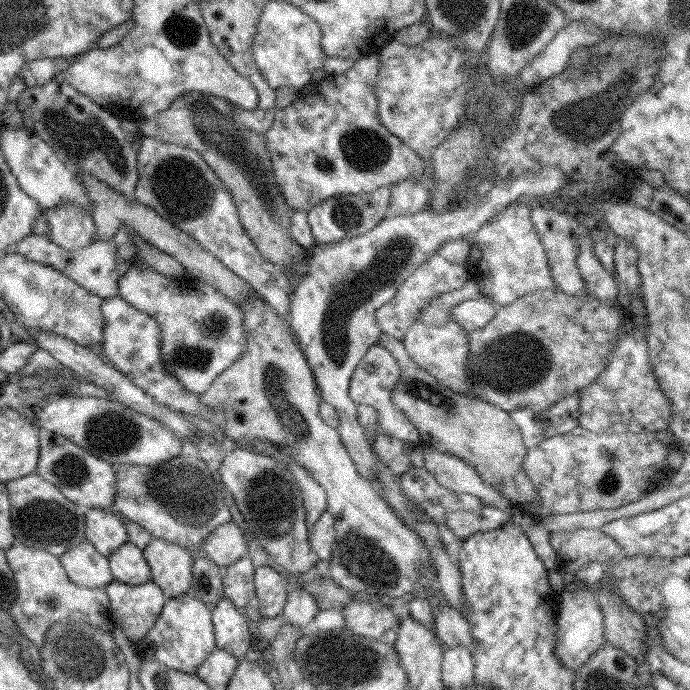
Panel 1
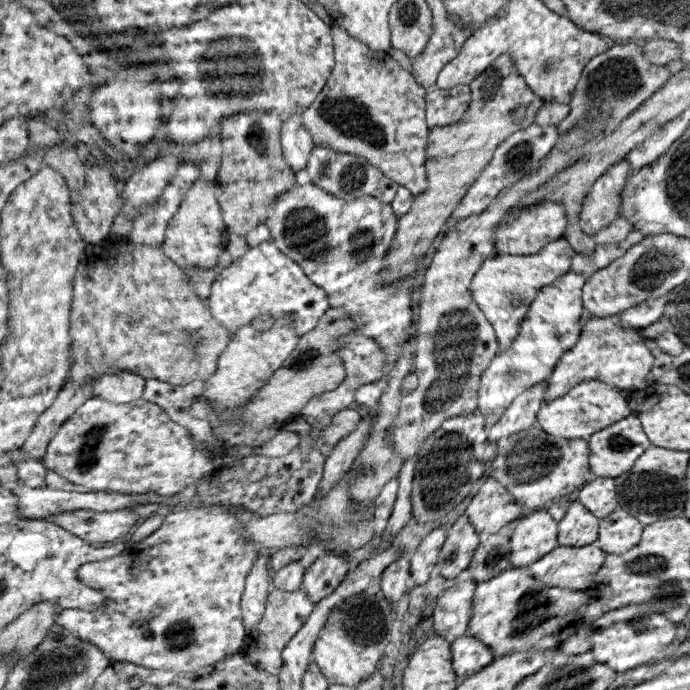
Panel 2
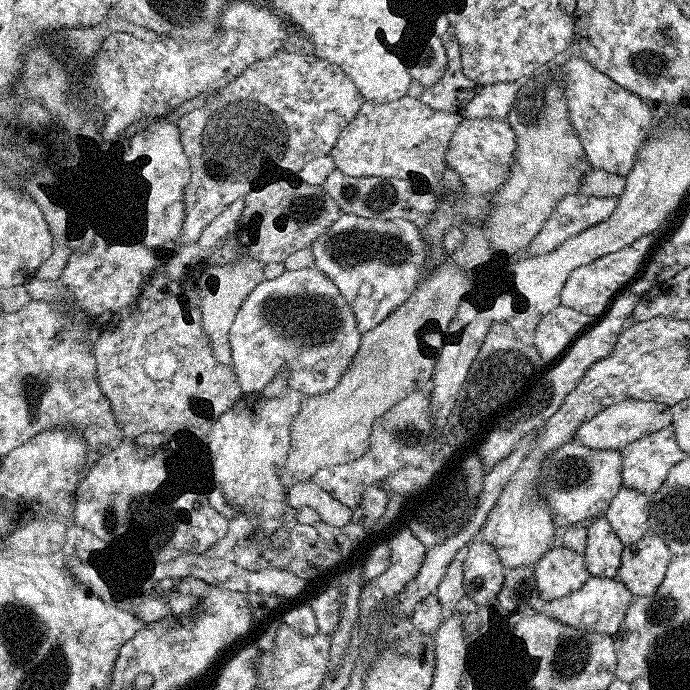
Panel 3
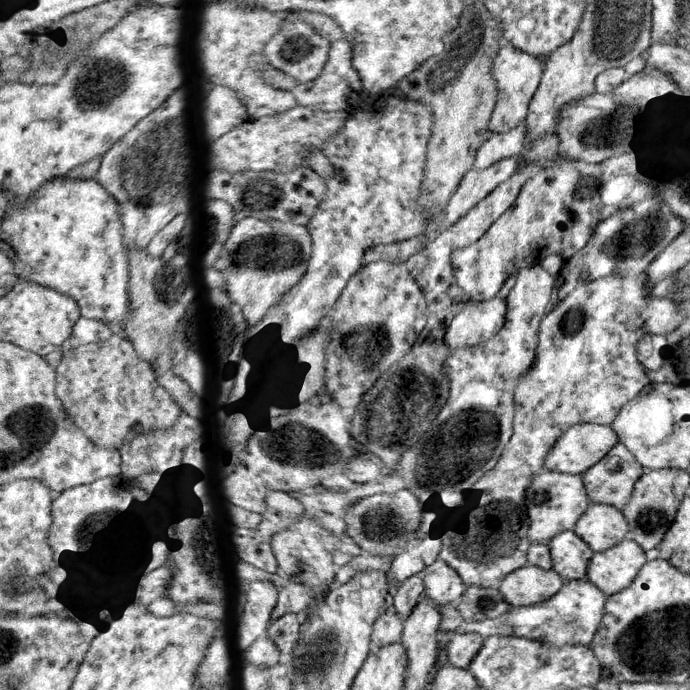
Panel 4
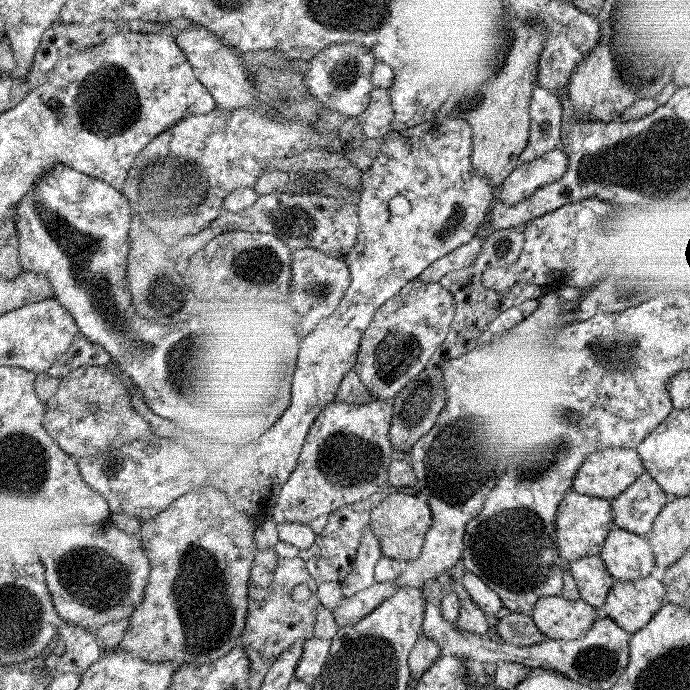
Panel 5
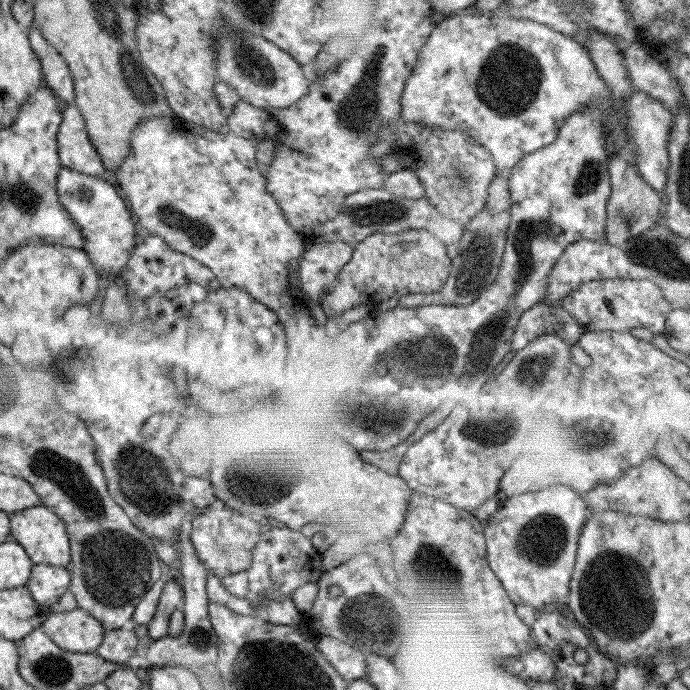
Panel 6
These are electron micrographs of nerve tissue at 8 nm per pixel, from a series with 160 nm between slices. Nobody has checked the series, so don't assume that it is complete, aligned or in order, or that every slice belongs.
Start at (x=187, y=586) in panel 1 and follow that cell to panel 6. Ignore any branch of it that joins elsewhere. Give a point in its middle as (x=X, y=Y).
(x=75, y=632)

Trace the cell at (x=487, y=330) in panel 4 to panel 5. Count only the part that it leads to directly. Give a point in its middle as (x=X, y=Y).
(x=514, y=316)

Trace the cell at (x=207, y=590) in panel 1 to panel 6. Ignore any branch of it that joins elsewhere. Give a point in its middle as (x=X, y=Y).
(x=116, y=646)

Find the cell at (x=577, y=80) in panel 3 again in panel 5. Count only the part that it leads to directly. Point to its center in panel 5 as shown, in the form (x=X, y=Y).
(x=546, y=114)

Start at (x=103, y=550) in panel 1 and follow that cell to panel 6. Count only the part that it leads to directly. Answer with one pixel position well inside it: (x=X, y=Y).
(x=5, y=567)

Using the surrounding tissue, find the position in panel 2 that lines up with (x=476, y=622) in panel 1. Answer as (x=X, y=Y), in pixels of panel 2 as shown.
(x=235, y=577)

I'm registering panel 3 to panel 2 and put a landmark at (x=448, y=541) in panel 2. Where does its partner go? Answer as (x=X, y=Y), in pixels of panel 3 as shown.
(x=471, y=569)

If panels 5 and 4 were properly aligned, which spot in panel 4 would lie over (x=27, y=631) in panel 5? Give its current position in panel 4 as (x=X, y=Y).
(x=30, y=593)

